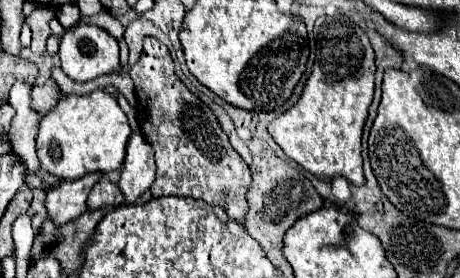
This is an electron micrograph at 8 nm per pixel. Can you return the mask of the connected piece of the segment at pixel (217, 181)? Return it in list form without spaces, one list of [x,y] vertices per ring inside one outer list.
[[[146,38],[142,56],[130,70],[130,78],[134,80],[138,98],[140,130],[156,154],[156,180],[150,186],[152,196],[188,196],[218,204],[230,220],[244,224],[248,214],[246,192],[252,182],[250,168],[230,146],[228,134],[218,126],[214,112],[180,82],[168,48],[156,38]]]

